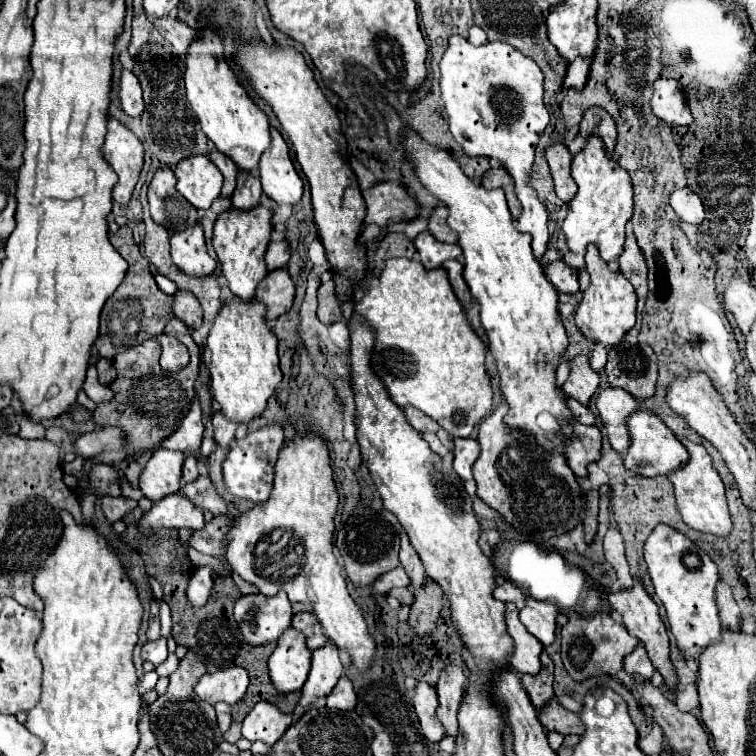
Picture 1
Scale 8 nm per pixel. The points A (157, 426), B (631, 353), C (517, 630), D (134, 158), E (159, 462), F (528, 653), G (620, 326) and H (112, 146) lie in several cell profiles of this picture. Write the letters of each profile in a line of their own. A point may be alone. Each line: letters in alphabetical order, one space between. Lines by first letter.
A
B
C F
D H
E
G

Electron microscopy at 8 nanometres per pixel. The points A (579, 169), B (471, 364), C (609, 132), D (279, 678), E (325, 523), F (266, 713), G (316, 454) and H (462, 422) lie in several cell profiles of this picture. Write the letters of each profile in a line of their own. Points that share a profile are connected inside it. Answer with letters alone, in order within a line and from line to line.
A
B H
C
D
E G
F

